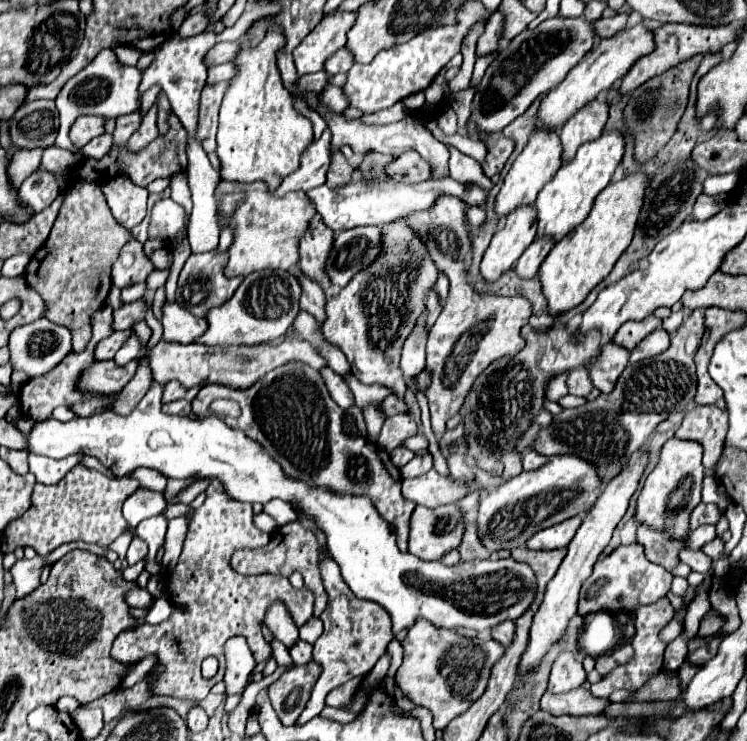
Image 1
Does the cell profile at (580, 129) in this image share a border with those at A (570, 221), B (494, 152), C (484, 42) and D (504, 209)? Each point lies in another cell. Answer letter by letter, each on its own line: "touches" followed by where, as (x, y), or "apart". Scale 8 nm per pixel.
A: touches (581, 145)
B: apart
C: apart
D: touches (560, 147)

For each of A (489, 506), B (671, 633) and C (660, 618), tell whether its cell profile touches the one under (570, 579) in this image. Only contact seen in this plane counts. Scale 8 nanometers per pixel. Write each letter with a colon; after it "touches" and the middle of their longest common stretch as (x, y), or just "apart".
A: touches (596, 499)
B: apart
C: apart

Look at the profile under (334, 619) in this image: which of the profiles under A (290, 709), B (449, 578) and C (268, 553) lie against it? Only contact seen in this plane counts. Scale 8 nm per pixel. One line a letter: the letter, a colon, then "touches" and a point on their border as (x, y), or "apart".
A: touches (313, 687)
B: touches (343, 577)
C: touches (317, 563)

